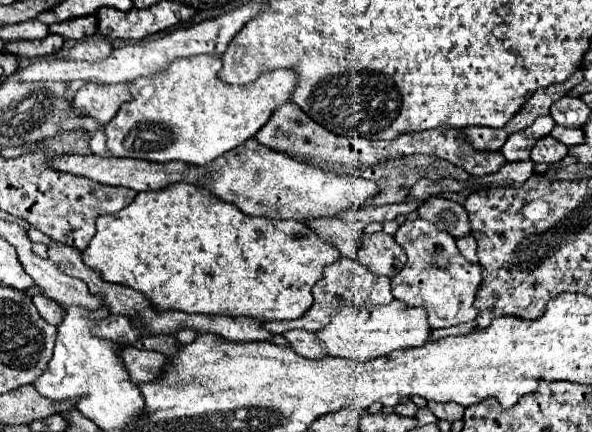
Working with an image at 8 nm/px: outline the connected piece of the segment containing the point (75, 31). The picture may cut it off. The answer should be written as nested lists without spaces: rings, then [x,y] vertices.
[[[70,19],[70,21],[62,21],[62,23],[54,23],[54,25],[50,25],[50,33],[62,35],[64,39],[82,39],[82,37],[86,37],[80,19]]]

